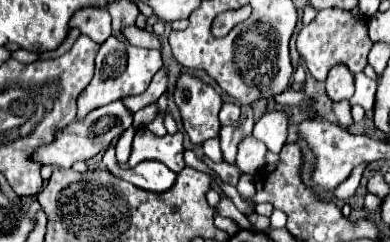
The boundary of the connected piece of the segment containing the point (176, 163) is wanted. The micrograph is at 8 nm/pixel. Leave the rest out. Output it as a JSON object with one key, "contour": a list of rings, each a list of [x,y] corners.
{"contour":[[[140,127],[134,135],[132,153],[130,153],[126,165],[134,167],[138,161],[157,160],[164,163],[166,167],[170,167],[174,173],[178,173],[184,169],[182,151],[184,151],[182,133],[156,137],[146,127]]]}

